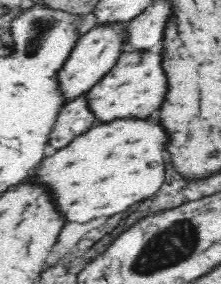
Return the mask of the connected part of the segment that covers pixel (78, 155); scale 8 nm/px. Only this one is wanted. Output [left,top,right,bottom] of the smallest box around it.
[27,118,167,224]

